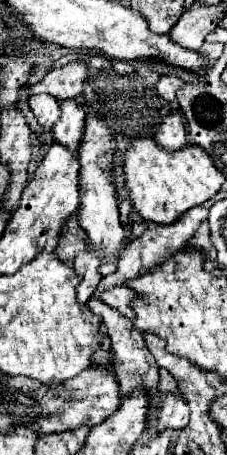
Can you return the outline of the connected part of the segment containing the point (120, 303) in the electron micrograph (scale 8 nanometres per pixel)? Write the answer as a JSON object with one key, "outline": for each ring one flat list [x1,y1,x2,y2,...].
{"outline":[[111,287,111,289,107,289,107,291,103,291,103,293,99,295,99,299,101,299,103,303,107,303,109,307,117,309,119,313,123,313,125,317,131,319,135,318,131,310,131,303,135,301,135,297,137,297,137,295,135,295,131,289,127,289,127,287]]}

